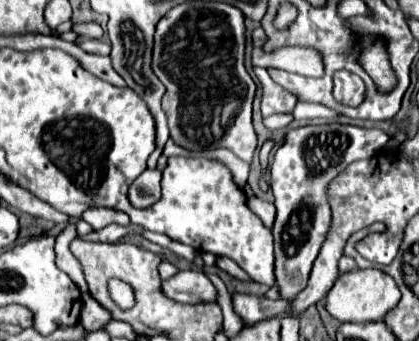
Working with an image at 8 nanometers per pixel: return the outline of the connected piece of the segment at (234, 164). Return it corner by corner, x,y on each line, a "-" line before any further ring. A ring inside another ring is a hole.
219,148
219,150
205,150
201,152
201,156
215,156
217,160
225,162
233,174
233,180
237,182
237,186
243,186
247,182
247,174
249,174
249,164
239,160
231,150

